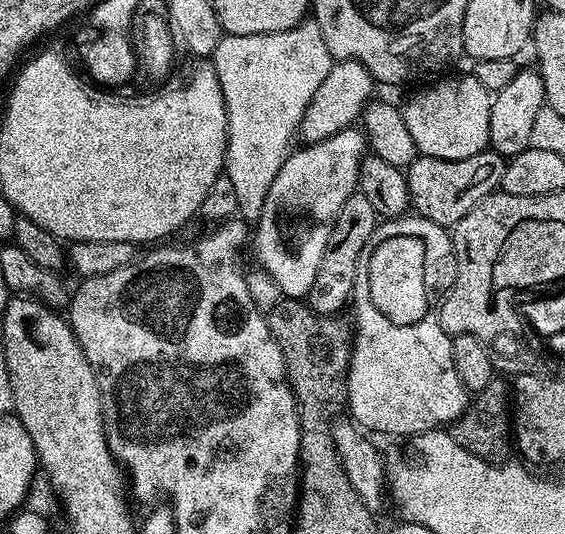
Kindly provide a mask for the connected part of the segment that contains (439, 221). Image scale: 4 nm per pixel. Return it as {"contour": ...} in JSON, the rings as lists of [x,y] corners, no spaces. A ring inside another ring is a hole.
{"contour":[[[492,149],[475,153],[475,157],[463,157],[462,159],[440,159],[418,154],[417,160],[405,171],[410,208],[422,219],[435,221],[435,225],[452,229],[459,221],[463,221],[463,217],[467,217],[467,213],[471,213],[471,209],[475,209],[475,205],[479,205],[479,201],[483,201],[500,188],[506,162],[506,156]]]}

